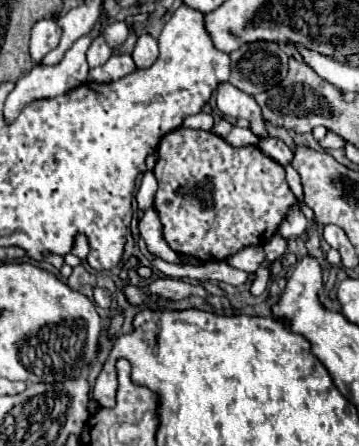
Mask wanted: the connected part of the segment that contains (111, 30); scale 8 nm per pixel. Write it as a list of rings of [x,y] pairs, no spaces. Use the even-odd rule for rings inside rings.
[[[114,22],[102,32],[109,47],[119,47],[119,45],[125,41],[125,37],[127,37],[128,33],[129,28],[125,22]]]

